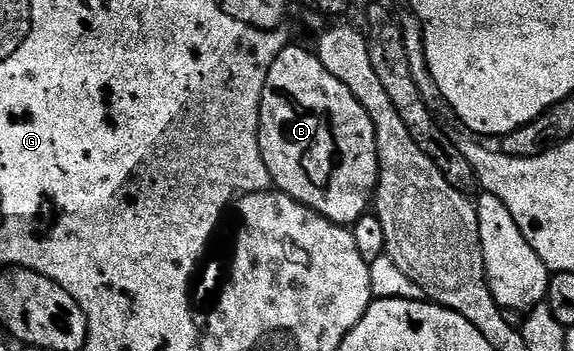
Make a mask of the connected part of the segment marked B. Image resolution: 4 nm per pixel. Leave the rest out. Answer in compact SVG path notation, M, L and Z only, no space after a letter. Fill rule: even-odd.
M288 44L280 52L280 56L276 56L276 60L268 72L268 80L264 84L264 92L262 93L262 103L258 113L258 143L260 144L260 156L268 168L273 185L283 194L292 196L300 204L312 208L328 220L345 227L358 221L359 217L371 209L378 189L378 149L376 148L374 125L368 112L360 104L360 100L356 100L356 96L344 84L340 84L340 80L336 80L336 76L332 76L332 72L328 72L328 68L324 68L324 64L313 49L305 50L302 46Z

